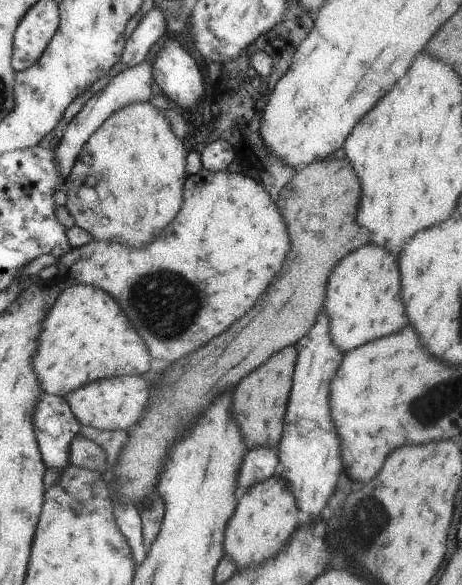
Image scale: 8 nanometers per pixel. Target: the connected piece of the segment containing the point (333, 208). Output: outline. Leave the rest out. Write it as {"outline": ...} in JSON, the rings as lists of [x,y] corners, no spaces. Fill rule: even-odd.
{"outline":[[[346,159],[318,160],[300,167],[282,187],[279,197],[276,207],[282,219],[288,221],[286,225],[290,235],[290,251],[280,273],[274,277],[266,293],[262,293],[262,299],[258,299],[244,317],[234,321],[224,333],[210,339],[204,347],[176,359],[164,371],[164,385],[150,397],[148,407],[144,409],[136,429],[132,429],[130,439],[124,443],[112,469],[116,475],[114,491],[122,501],[136,503],[154,489],[154,479],[162,469],[162,455],[166,455],[166,447],[170,447],[174,431],[178,431],[194,411],[202,411],[218,391],[238,383],[242,375],[264,363],[274,351],[286,345],[292,346],[314,325],[332,267],[352,249],[368,243],[368,231],[354,223],[360,185],[356,185],[354,169]]]}

